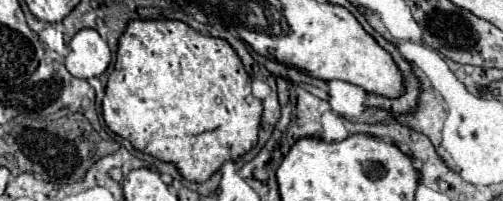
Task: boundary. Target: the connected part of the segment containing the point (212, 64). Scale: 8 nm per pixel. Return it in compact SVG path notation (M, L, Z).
M134 20L134 22L128 24L126 32L118 40L116 64L114 64L114 70L110 72L110 80L106 84L106 98L102 100L102 116L104 116L106 126L114 134L130 140L134 148L138 148L138 150L142 150L142 152L146 152L150 156L156 156L156 158L160 158L164 162L176 164L178 170L180 170L180 174L184 178L188 178L188 180L204 182L216 170L220 170L220 166L226 160L236 160L238 156L242 156L244 152L248 152L256 144L256 140L258 140L258 126L260 126L260 118L262 118L262 102L256 96L252 96L250 76L244 70L238 54L234 52L234 48L226 40L204 36L204 34L196 32L194 28L190 28L188 24L178 22L178 20Z

